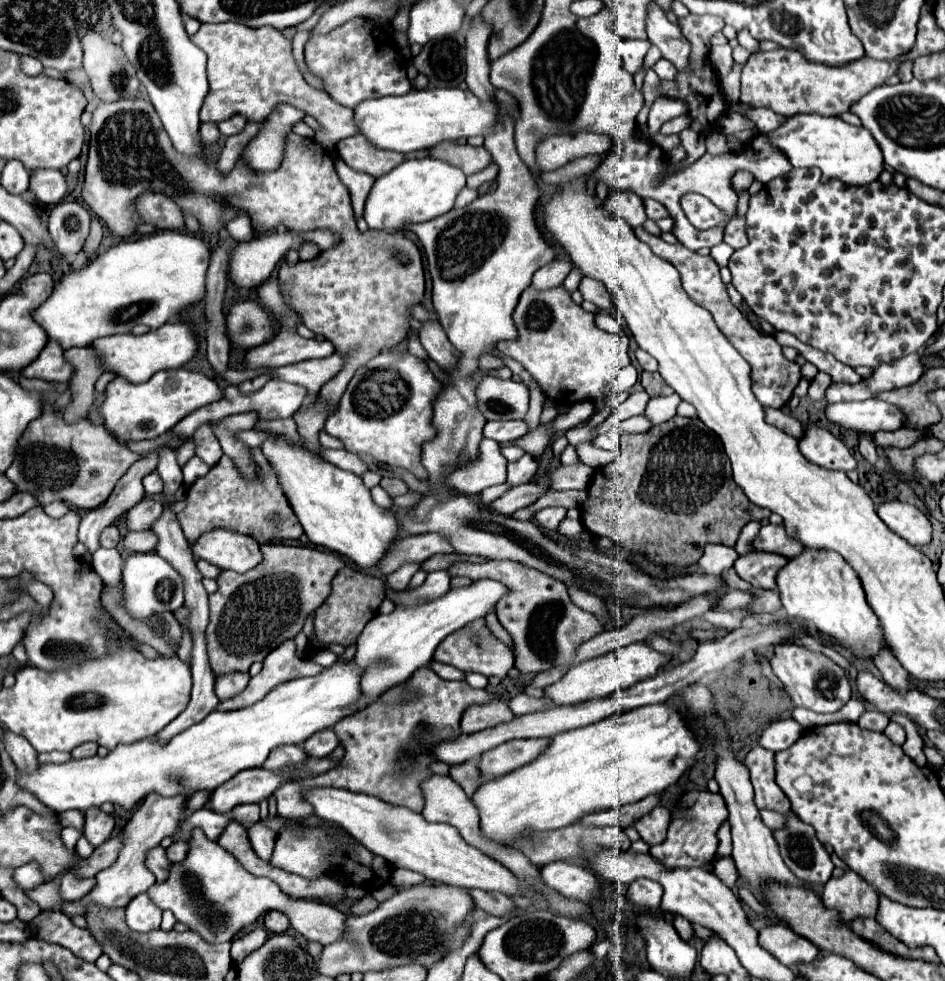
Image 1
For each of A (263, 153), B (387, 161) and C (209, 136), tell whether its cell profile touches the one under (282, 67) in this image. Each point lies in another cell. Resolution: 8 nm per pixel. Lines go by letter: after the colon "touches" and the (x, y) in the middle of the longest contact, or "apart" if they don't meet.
A: touches (289, 105)
B: touches (345, 137)
C: touches (208, 122)

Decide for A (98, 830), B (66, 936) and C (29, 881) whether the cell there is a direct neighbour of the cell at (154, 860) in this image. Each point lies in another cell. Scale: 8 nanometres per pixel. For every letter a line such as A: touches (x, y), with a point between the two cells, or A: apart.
A: apart
B: apart
C: apart

